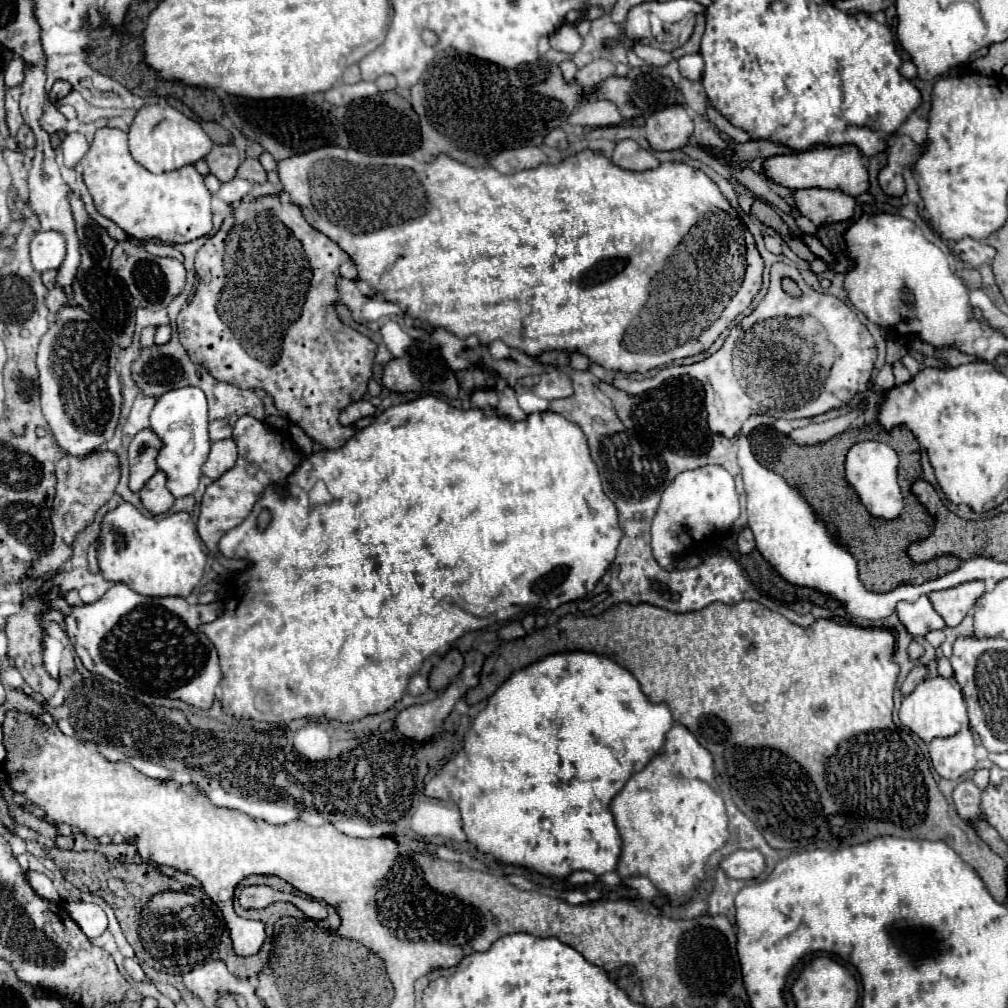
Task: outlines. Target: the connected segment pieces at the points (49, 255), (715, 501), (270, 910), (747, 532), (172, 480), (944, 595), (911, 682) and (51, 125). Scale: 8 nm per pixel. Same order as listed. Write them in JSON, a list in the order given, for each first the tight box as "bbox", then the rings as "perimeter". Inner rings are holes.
[{"bbox":[31,231,65,273],"perimeter":[[[39,231],[31,239],[31,263],[33,269],[43,273],[47,269],[59,269],[65,257],[65,241],[57,231]]]},{"bbox":[651,465,739,571],"perimeter":[[[707,465],[693,471],[683,471],[675,477],[675,481],[665,488],[661,495],[659,509],[651,523],[651,549],[653,557],[665,571],[675,569],[675,559],[687,549],[686,537],[698,539],[705,534],[698,534],[697,531],[705,531],[707,535],[723,533],[727,531],[733,521],[739,517],[739,495],[735,491],[733,477],[719,465]],[[697,517],[696,522],[700,529],[688,530],[689,519]]]},{"bbox":[235,903,291,933],"perimeter":[[[235,903],[235,911],[245,919],[261,919],[267,925],[267,933],[273,933],[273,925],[281,917],[291,917],[291,903],[273,903],[265,909],[243,909],[239,903]]]},{"bbox":[737,529,755,555],"perimeter":[[[743,529],[743,531],[739,533],[737,545],[739,545],[739,551],[741,551],[741,555],[749,555],[749,553],[755,549],[755,537],[753,537],[751,529]]]},{"bbox":[151,387,209,497],"perimeter":[[[181,387],[163,393],[151,411],[151,429],[161,437],[163,449],[157,455],[157,465],[167,473],[167,489],[175,497],[195,493],[199,487],[201,465],[209,455],[209,433],[207,433],[207,399],[199,387]]]},{"bbox":[929,581,985,627],"perimeter":[[[969,581],[945,591],[935,591],[929,595],[929,599],[935,611],[945,619],[945,623],[949,627],[957,627],[983,593],[985,593],[983,581]]]},{"bbox":[901,665,927,695],"perimeter":[[[915,665],[913,669],[911,669],[911,673],[907,675],[907,679],[903,681],[903,685],[901,685],[901,693],[903,695],[909,695],[921,681],[925,681],[927,679],[927,667],[925,665]]]},{"bbox":[41,103,67,133],"perimeter":[[[47,103],[45,105],[45,113],[41,115],[41,127],[47,131],[47,133],[57,133],[61,129],[65,129],[67,125],[67,119],[57,111],[55,105]]]}]

